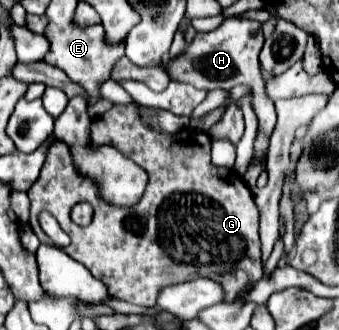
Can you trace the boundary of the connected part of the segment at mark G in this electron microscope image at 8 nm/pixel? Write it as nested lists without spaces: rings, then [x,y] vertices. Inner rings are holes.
[[[114,104],[106,114],[102,114],[92,122],[94,144],[108,144],[118,148],[120,152],[124,152],[124,156],[128,156],[148,172],[150,180],[142,200],[132,208],[106,204],[98,196],[98,192],[94,192],[94,184],[90,180],[82,180],[82,176],[78,174],[66,144],[56,140],[48,148],[46,162],[40,170],[38,180],[28,190],[28,198],[32,202],[30,226],[40,238],[40,242],[48,244],[50,238],[44,234],[40,224],[36,224],[36,216],[42,210],[48,210],[72,240],[70,246],[64,248],[64,252],[72,256],[76,262],[84,264],[94,278],[108,284],[112,296],[116,296],[118,300],[126,300],[126,302],[150,308],[156,304],[156,298],[162,288],[180,284],[186,280],[194,280],[200,276],[202,268],[236,268],[236,296],[238,296],[240,292],[248,290],[248,286],[252,286],[262,278],[258,208],[254,204],[254,198],[246,188],[244,180],[234,170],[212,164],[210,160],[212,140],[206,132],[200,132],[196,128],[182,128],[176,134],[162,134],[144,124],[142,120],[144,108],[146,106],[140,106],[140,104],[126,104],[126,106]],[[78,202],[88,202],[94,208],[94,218],[86,228],[74,224],[70,218],[70,210]]]

